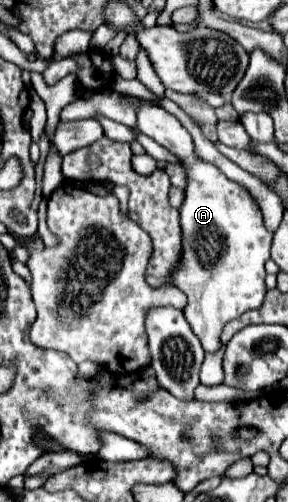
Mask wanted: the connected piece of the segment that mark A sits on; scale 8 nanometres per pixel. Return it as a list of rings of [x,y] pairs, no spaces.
[[[152,106],[150,108],[138,108],[138,130],[164,148],[168,148],[172,154],[180,158],[180,162],[188,170],[188,188],[186,188],[186,198],[180,208],[180,224],[184,232],[184,252],[182,252],[182,262],[178,264],[174,272],[174,284],[188,296],[188,304],[184,308],[184,316],[188,324],[192,326],[194,334],[202,342],[204,352],[216,352],[220,350],[220,332],[224,324],[232,318],[238,318],[246,310],[260,308],[264,302],[266,294],[266,284],[264,284],[264,262],[270,258],[270,244],[272,244],[272,234],[264,228],[262,212],[248,194],[248,190],[232,180],[228,180],[216,166],[202,162],[194,156],[194,144],[188,134],[188,130],[164,108]]]

